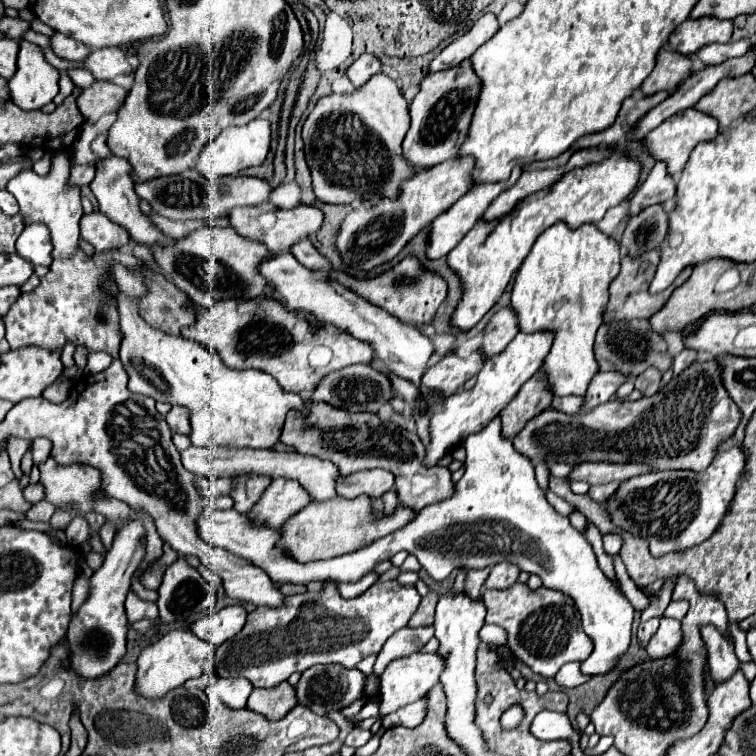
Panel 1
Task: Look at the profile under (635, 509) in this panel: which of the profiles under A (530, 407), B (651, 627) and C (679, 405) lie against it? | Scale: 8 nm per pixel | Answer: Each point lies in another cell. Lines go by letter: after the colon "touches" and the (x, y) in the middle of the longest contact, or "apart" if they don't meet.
A: apart
B: apart
C: touches (689, 469)

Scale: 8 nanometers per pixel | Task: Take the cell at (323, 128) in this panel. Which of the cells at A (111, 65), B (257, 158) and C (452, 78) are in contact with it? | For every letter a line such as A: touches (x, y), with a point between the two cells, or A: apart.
A: apart
B: apart
C: touches (403, 140)

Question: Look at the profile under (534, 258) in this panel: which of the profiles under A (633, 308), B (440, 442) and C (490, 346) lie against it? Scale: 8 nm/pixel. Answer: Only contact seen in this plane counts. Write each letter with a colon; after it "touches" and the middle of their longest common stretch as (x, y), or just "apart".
A: touches (608, 288)
B: touches (549, 348)
C: touches (516, 316)

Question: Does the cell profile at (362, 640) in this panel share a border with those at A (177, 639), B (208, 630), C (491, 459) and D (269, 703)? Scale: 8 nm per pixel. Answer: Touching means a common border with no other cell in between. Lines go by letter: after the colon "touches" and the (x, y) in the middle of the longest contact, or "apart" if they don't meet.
A: touches (213, 655)
B: touches (236, 633)
C: touches (331, 579)
D: touches (270, 687)

